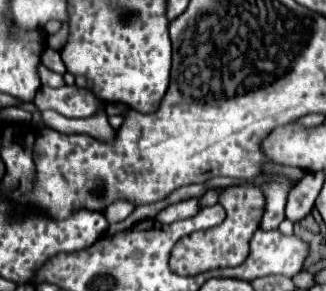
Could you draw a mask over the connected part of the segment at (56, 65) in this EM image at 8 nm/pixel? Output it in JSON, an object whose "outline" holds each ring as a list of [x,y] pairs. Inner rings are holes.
{"outline":[[[44,49],[42,65],[46,65],[50,71],[56,71],[56,73],[62,73],[62,75],[66,73],[66,67],[64,67],[64,63],[60,59],[60,53],[54,51],[54,49]]]}

